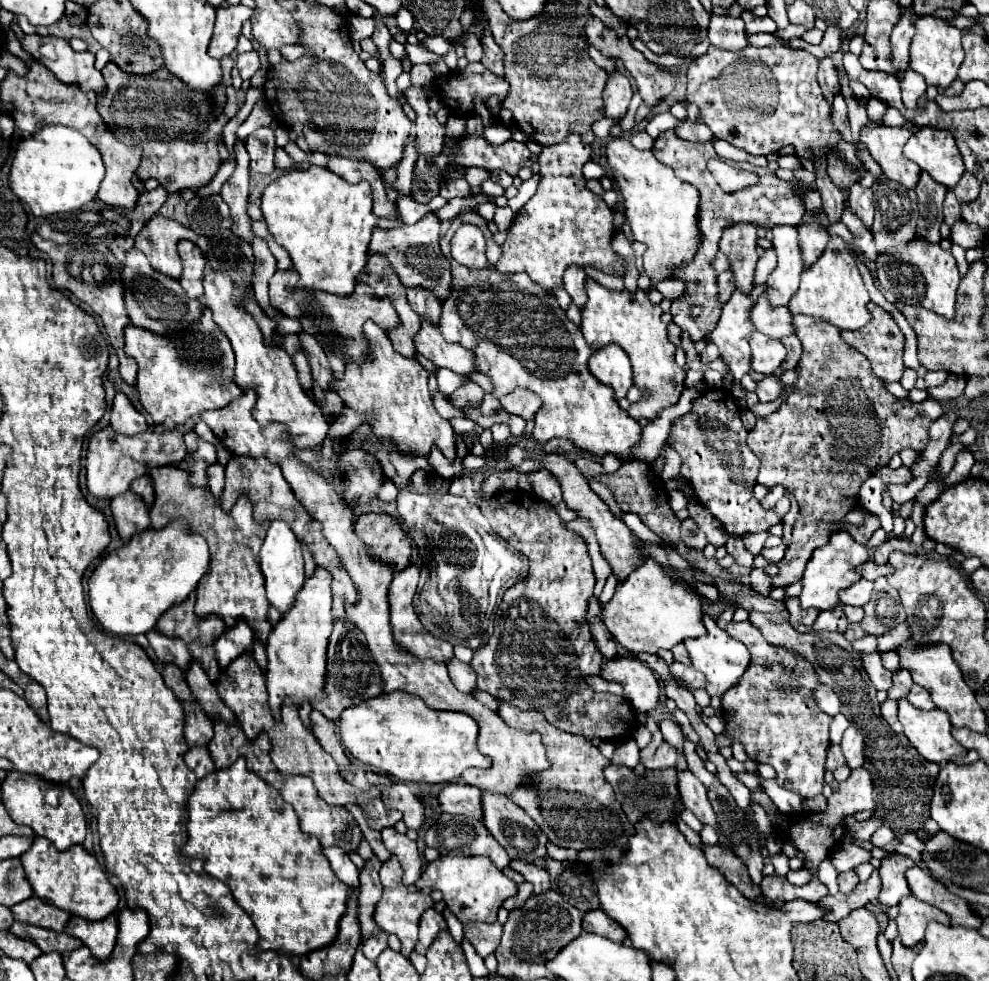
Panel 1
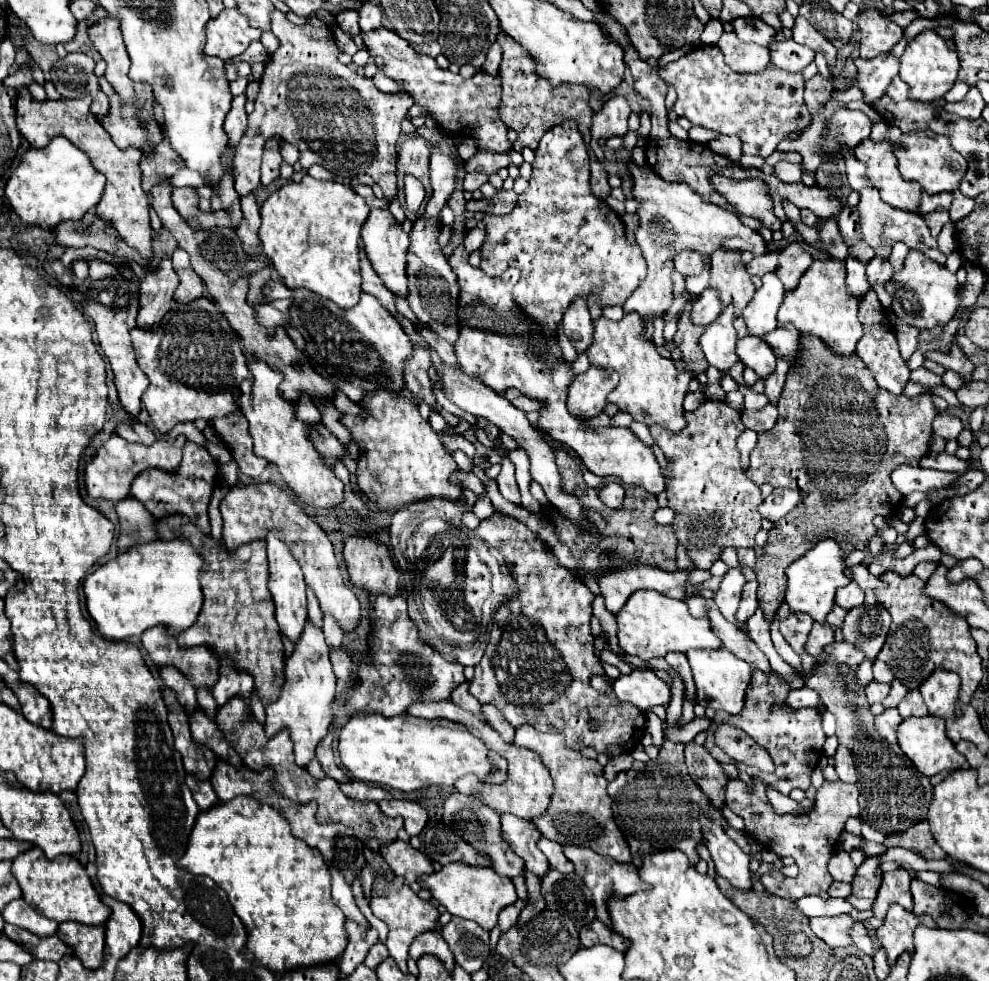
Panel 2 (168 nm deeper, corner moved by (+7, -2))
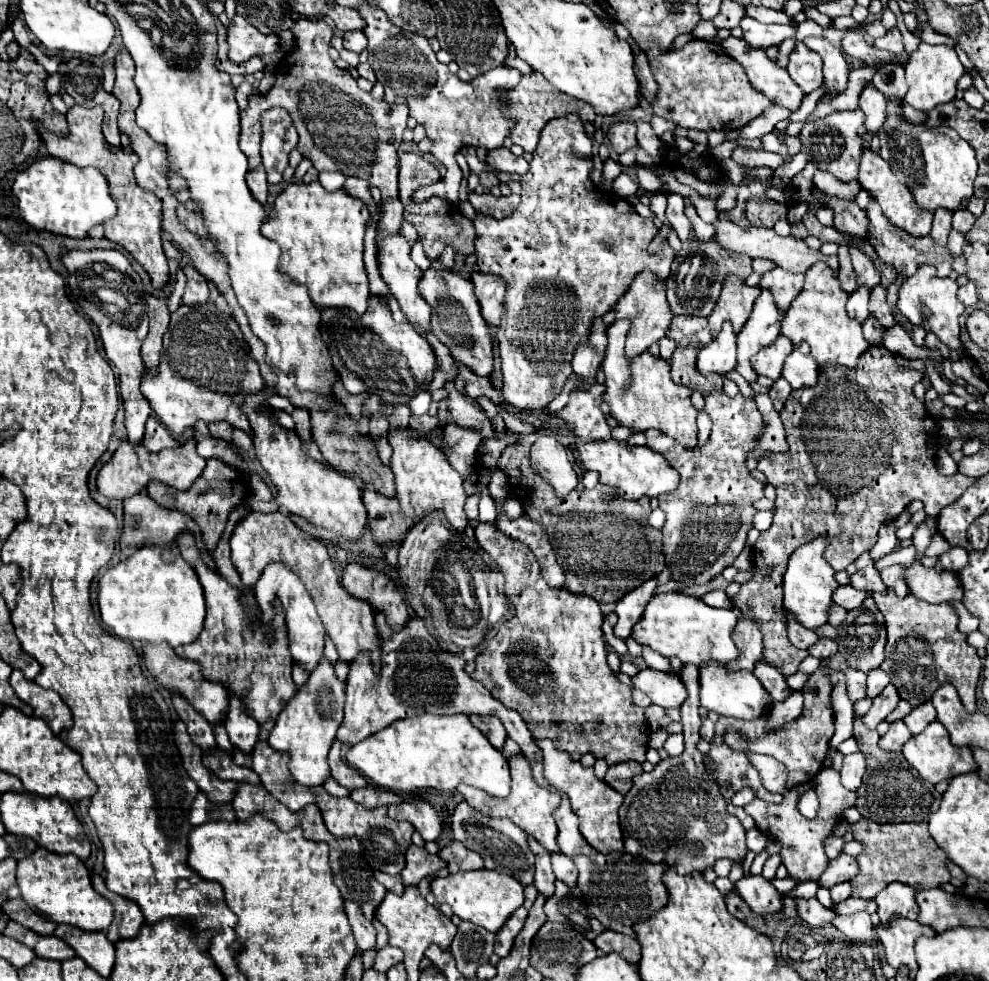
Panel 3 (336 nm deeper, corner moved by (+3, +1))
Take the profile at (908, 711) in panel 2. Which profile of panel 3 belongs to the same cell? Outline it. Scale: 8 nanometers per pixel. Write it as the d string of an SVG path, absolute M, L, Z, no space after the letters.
M924 702L922 706L918 706L918 708L914 708L906 718L904 718L904 722L906 722L906 726L908 726L908 730L912 732L912 734L920 734L930 722L934 722L936 720L936 710L934 710L934 706L932 706L932 702Z

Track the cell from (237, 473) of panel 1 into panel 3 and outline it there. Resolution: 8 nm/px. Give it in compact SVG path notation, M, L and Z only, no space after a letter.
M252 512L236 526L230 538L230 548L232 548L232 562L240 572L242 584L248 588L254 588L254 582L258 582L258 578L262 576L262 570L270 562L286 562L286 566L290 566L290 570L294 570L302 578L302 584L306 586L310 598L316 604L316 610L326 628L326 634L336 644L340 660L350 664L360 652L370 652L372 666L378 672L380 660L376 654L372 654L378 648L374 612L370 610L368 602L362 602L346 594L346 590L342 588L334 572L334 566L324 542L312 540L306 534L302 534L302 530L296 528L296 524L286 514Z

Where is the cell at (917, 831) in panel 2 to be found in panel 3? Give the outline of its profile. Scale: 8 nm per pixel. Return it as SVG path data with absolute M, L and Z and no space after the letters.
M860 818L856 824L850 824L850 830L856 840L864 844L862 854L856 856L860 872L850 880L852 896L856 898L874 898L892 882L908 884L916 890L920 888L938 888L950 882L946 870L946 854L936 846L928 834L928 820L922 822L898 822L898 824L878 824L868 818Z

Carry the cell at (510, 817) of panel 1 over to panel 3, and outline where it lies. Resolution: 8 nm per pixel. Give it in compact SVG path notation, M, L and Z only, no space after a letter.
M528 836L528 842L530 842L530 850L534 852L536 856L536 876L534 876L534 886L538 888L538 892L544 896L544 898L550 898L554 896L554 872L552 872L552 864L550 864L550 854L538 844L534 842L532 836Z

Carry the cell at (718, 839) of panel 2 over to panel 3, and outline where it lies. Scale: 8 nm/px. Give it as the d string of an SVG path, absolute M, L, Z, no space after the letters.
M744 876L734 888L756 914L778 914L782 910L782 894L764 876Z

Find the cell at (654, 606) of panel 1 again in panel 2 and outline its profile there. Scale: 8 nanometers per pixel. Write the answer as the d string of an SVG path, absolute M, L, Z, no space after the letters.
M640 589L632 593L626 605L616 615L618 623L618 645L628 655L636 655L644 661L664 657L668 651L686 653L690 649L718 649L720 639L712 633L708 619L694 619L688 613L686 603L670 599L658 591Z

